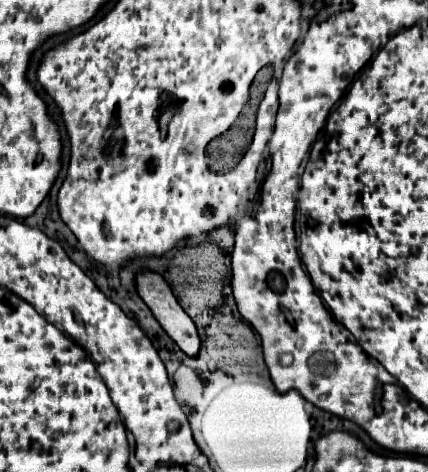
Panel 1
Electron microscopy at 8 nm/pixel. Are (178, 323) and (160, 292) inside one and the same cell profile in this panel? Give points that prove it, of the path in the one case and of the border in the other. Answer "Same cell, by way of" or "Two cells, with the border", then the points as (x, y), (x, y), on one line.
Same cell, by way of (161, 309)

